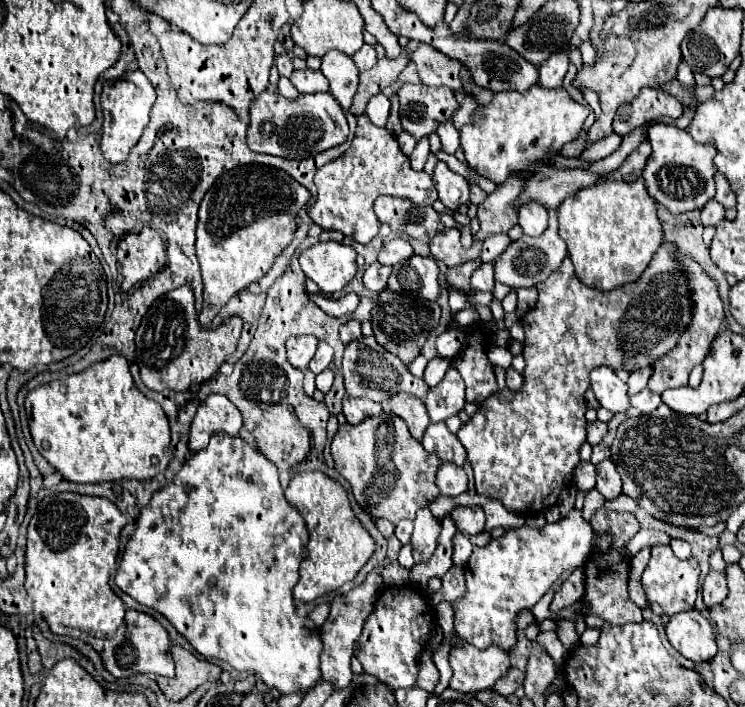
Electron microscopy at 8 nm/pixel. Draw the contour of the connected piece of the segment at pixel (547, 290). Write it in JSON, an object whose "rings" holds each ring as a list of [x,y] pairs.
{"rings":[[[661,244],[639,280],[607,292],[599,292],[581,284],[569,258],[565,258],[563,264],[543,284],[537,284],[539,300],[535,308],[521,318],[527,338],[523,348],[527,362],[523,372],[523,388],[513,394],[513,400],[511,390],[491,394],[487,400],[483,400],[483,404],[479,404],[475,416],[471,416],[469,422],[457,432],[459,442],[467,450],[467,460],[473,466],[475,488],[479,494],[501,500],[507,510],[517,514],[539,512],[559,502],[559,490],[573,484],[573,470],[581,462],[579,446],[585,442],[587,434],[587,420],[583,418],[583,394],[589,388],[591,368],[611,366],[613,370],[623,368],[633,372],[635,368],[651,366],[663,352],[675,348],[679,334],[685,332],[685,326],[691,320],[689,288],[685,276],[675,264],[675,252],[675,244]]]}

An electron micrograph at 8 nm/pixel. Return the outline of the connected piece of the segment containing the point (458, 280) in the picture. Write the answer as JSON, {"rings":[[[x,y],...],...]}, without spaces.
{"rings":[[[471,260],[471,262],[465,262],[465,264],[461,264],[461,266],[449,268],[447,274],[445,274],[445,284],[447,284],[447,288],[451,288],[451,290],[461,290],[461,292],[471,290],[469,278],[471,278],[471,272],[473,272],[475,268],[479,268],[479,262],[481,262],[481,260]]]}

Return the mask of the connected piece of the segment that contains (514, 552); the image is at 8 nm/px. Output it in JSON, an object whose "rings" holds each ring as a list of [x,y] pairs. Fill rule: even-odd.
{"rings":[[[571,510],[565,518],[543,528],[521,526],[501,538],[491,538],[487,546],[473,546],[465,570],[467,592],[453,602],[455,634],[479,650],[499,646],[509,652],[517,644],[517,614],[529,610],[567,570],[579,568],[591,556],[591,526],[581,518],[581,510]]]}

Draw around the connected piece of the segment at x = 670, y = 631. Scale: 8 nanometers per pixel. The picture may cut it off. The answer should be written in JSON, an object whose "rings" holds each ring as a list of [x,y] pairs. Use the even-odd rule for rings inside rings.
{"rings":[[[679,612],[669,618],[665,628],[671,646],[693,662],[709,662],[717,654],[715,634],[711,624],[697,612]]]}

